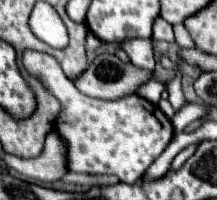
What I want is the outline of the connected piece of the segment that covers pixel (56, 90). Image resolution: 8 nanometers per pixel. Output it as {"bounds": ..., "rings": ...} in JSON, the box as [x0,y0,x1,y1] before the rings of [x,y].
{"bounds":[23,49,175,183],"rings":[[[27,49],[23,53],[23,67],[33,77],[37,77],[45,89],[61,103],[53,131],[65,141],[67,167],[73,173],[117,175],[121,183],[135,183],[167,149],[175,135],[167,115],[157,105],[135,93],[113,101],[83,95],[69,79],[65,79],[59,63],[47,53]]]}

